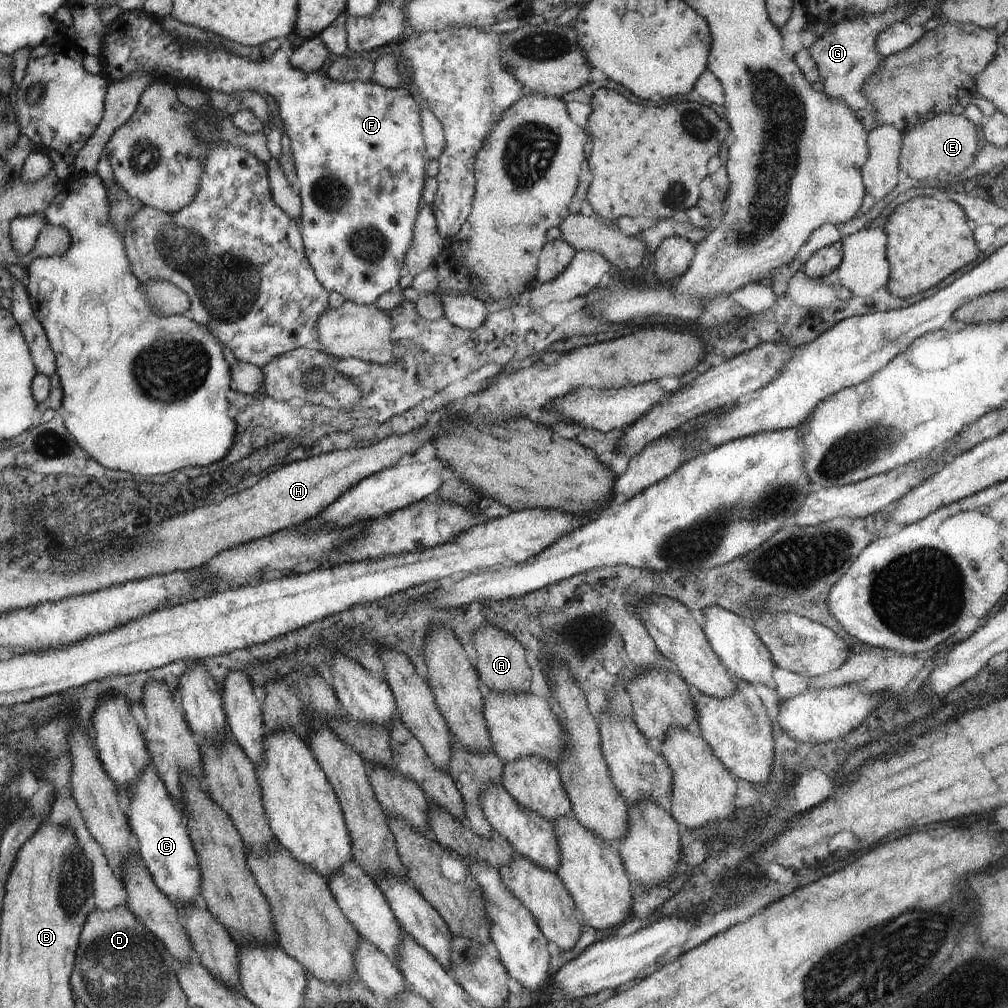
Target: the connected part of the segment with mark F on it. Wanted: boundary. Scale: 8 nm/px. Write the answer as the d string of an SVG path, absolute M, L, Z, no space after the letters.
M144 9L137 11L124 11L118 18L113 20L106 27L103 39L101 40L101 66L103 68L102 75L108 82L117 83L122 79L128 79L137 73L147 72L155 75L156 80L166 82L168 85L174 86L190 86L202 89L204 92L222 92L226 95L234 95L235 93L246 92L248 90L256 91L264 97L272 96L278 103L279 114L284 120L285 133L289 136L291 142L292 156L294 168L297 172L299 186L297 191L301 198L301 215L297 223L300 229L305 253L318 282L329 292L337 292L343 296L346 301L350 301L359 305L372 305L373 302L384 293L396 290L398 280L402 273L405 272L405 254L413 239L413 225L416 222L420 206L422 205L422 191L424 183L428 178L426 174L426 165L429 162L426 154L425 140L421 125L421 107L413 98L412 93L405 87L399 89L389 89L372 81L348 81L336 82L332 80L323 70L315 73L305 73L304 71L295 69L289 61L290 55L295 47L288 40L278 42L275 53L266 58L250 60L240 55L235 55L225 49L220 43L214 43L214 37L210 43L200 43L197 45L189 40L175 37L170 34L163 26L160 17L152 16Z

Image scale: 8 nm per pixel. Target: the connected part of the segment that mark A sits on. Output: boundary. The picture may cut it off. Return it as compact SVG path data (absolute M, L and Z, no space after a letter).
M486 624L484 628L478 628L471 638L474 650L477 654L475 669L485 690L496 691L497 693L521 693L530 691L532 684L532 670L524 659L524 648L520 642L510 636L508 632Z

